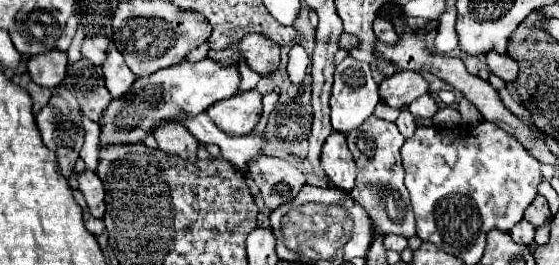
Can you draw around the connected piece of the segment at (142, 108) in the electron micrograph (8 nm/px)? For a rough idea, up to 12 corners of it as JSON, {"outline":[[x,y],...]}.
{"outline":[[181,62],[137,78],[103,112],[99,146],[239,94],[235,64]]}

